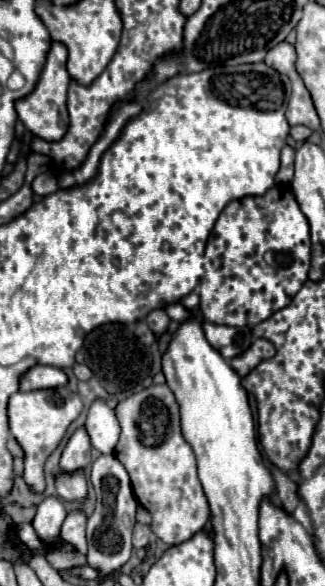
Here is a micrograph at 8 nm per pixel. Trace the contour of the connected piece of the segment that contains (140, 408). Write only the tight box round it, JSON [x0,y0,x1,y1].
[115,385,211,545]

